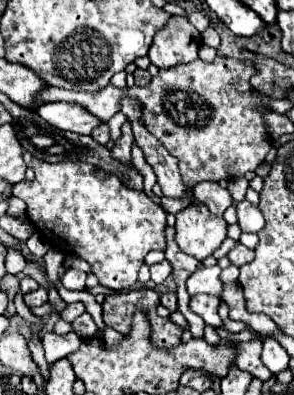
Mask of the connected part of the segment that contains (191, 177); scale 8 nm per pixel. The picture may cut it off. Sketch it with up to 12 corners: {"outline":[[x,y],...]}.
{"outline":[[252,63],[162,69],[148,87],[46,87],[102,121],[124,97],[182,183],[242,177],[272,147]]}

